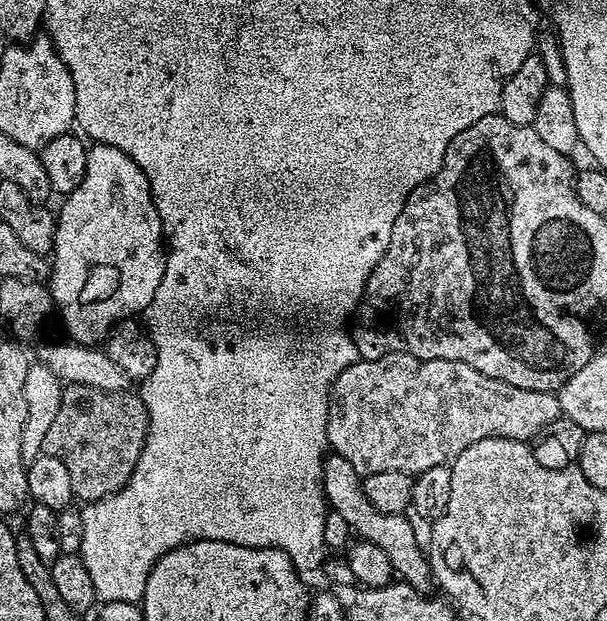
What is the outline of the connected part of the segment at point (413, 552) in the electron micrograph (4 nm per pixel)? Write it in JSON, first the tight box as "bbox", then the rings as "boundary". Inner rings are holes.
{"bbox":[321,454,434,593],"boundary":[[[336,454],[326,455],[323,462],[323,478],[321,484],[325,487],[325,499],[328,507],[347,522],[347,526],[360,539],[367,542],[375,542],[387,558],[391,558],[391,566],[394,573],[404,583],[409,584],[415,590],[428,593],[434,587],[433,572],[429,568],[429,558],[422,541],[415,534],[413,521],[408,515],[396,512],[385,514],[383,510],[377,510],[367,498],[367,494],[361,488],[362,477],[347,462],[347,458]]]}

